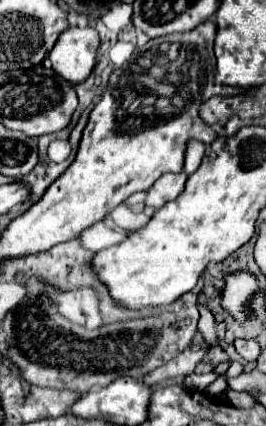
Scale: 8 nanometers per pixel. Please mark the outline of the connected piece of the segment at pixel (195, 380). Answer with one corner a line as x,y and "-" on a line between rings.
212,372
212,374
190,374
190,378
184,378
184,386
188,388
188,390
198,390
198,392
202,392
202,390
206,390
216,378
218,378
220,374
216,374
216,372

